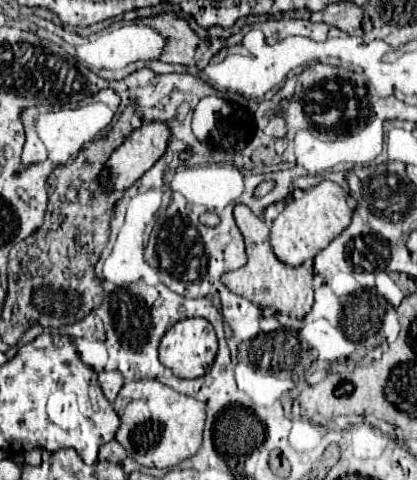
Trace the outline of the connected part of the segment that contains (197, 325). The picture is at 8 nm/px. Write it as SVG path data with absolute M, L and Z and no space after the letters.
M194 317L194 319L182 319L178 321L170 331L160 341L160 361L174 371L174 375L184 377L184 379L194 379L204 375L218 351L218 341L214 335L212 325L206 319Z

